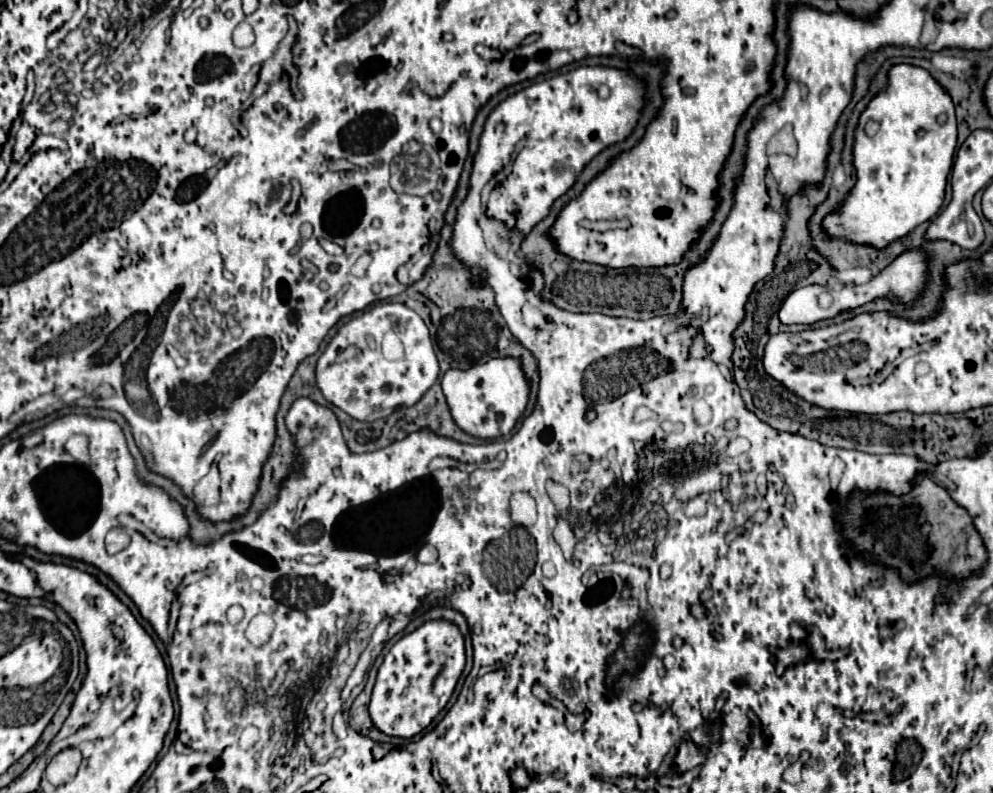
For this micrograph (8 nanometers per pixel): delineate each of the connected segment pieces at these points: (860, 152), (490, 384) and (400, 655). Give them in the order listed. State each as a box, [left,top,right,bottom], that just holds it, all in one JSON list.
[[821,64,957,249],[441,357,529,439],[369,619,465,739]]

